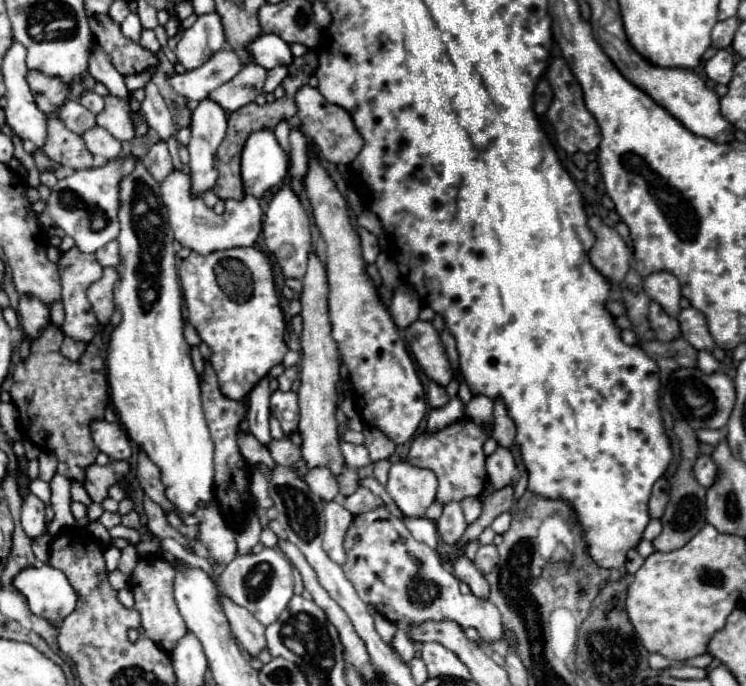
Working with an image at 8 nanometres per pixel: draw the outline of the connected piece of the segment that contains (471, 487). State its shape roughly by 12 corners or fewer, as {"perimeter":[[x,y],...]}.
{"perimeter":[[465,417],[415,437],[407,463],[435,471],[439,503],[479,495],[487,425]]}

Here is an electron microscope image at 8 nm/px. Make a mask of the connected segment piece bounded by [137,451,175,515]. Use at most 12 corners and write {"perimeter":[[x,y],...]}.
{"perimeter":[[141,451],[137,479],[165,515],[175,505],[165,495],[159,467]]}

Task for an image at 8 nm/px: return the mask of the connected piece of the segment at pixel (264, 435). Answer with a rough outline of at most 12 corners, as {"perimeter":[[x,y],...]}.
{"perimeter":[[269,379],[251,391],[249,431],[267,445]]}

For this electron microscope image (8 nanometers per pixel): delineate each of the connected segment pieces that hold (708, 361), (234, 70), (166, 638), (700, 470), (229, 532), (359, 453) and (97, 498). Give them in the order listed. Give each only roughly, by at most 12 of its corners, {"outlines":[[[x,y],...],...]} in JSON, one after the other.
{"outlines":[[[699,351],[699,369],[713,373],[719,369],[719,361],[711,351]],[[223,49],[201,67],[167,81],[197,103],[231,81],[243,61]],[[161,557],[133,571],[135,611],[165,651],[187,631]],[[699,455],[693,475],[699,485],[715,481],[715,463]],[[199,501],[195,513],[179,513],[197,527],[219,577],[235,559],[235,531],[215,501]],[[341,443],[345,463],[353,469],[371,463],[363,445]],[[127,461],[107,467],[93,463],[85,471],[89,497],[101,503],[107,489],[129,473]]]}

